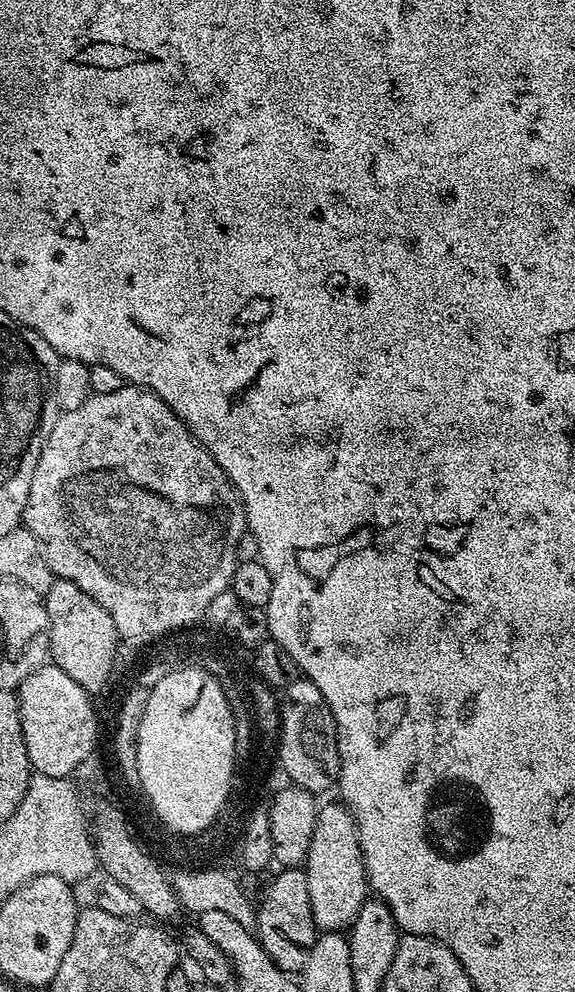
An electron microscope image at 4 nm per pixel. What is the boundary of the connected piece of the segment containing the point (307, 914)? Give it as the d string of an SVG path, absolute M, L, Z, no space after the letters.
M303 867L284 868L268 884L268 889L264 892L264 901L256 908L256 931L254 933L257 940L270 954L274 963L289 974L300 974L305 966L310 962L311 948L318 937L318 929L314 922L314 914L310 908L310 890L306 886L306 874Z

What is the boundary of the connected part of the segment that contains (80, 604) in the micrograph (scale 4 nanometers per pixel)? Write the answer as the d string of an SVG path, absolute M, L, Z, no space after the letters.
M53 579L50 590L43 596L46 614L50 622L50 650L51 663L57 664L82 690L90 693L100 688L104 683L104 676L114 676L113 654L117 635L114 618L86 594L86 590L78 590L74 582Z

